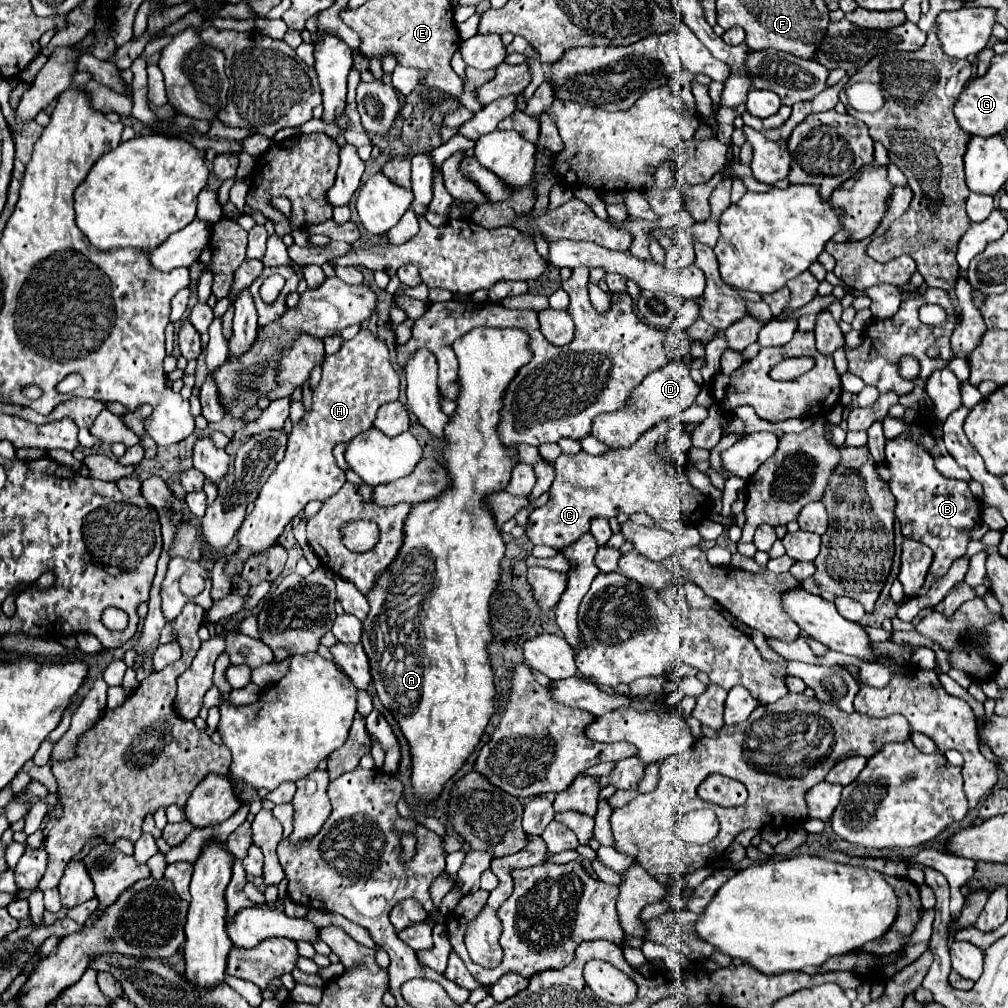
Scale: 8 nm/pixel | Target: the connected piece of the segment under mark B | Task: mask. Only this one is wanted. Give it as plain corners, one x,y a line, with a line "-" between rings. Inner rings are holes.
901,433
885,443
885,463
891,471
889,487
897,499
897,517
901,515
901,531
906,537
933,545
933,565
927,573
921,593
941,579
953,561
961,559
967,551
969,531
981,521
981,501
973,497
965,481
943,477
933,463
929,451
915,439

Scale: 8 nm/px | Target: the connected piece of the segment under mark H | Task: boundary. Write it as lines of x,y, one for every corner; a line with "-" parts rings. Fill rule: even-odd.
361,329
349,341
343,341
335,355
325,357
321,381
313,389
311,411
305,411
301,421
293,425
283,461
269,475
255,499
255,509
245,517
237,533
239,549
231,555
225,569
229,575
237,575
247,557
275,545
285,525
293,521
309,501
325,501
343,487
345,471
337,467
333,447
337,443
349,443
355,435
371,429
377,409
383,403
397,401
399,393
399,375
391,365
389,349
385,341
367,329

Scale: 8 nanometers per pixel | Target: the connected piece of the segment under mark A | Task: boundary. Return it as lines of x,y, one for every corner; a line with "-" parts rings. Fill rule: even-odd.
477,327
473,331
469,331
467,335
463,335
461,339
457,339
453,343
453,351
457,355
457,361
459,361
459,393
457,393
457,409
455,413
449,417
449,423
445,425
443,429
443,435
447,437
445,439
445,447
443,447
443,467
447,469
447,475
449,475
449,487
435,499
429,499
429,501
423,501
423,503
417,503
417,505
411,505
411,513
407,515
405,523
403,523
403,545
397,553
397,557
391,561
391,565
387,567
385,573
379,575
379,579
375,579
375,587
365,595
367,601
369,601
369,613
367,617
361,621
363,625
363,633
361,633
361,645
369,657
369,665
371,665
371,677
373,677
373,685
375,685
375,691
377,691
377,697
379,701
383,703
383,707
387,707
393,717
397,719
399,723
399,729
403,733
403,737
407,739
409,743
409,751
411,751
411,787
413,787
413,795
417,799
421,799
425,805
429,805
431,801
435,801
445,783
463,767
463,763
469,759
469,755
473,753
473,749
479,745
483,733
485,733
485,727
491,719
491,715
495,713
495,681
493,681
493,667
491,667
491,661
489,661
489,643
493,639
493,629
491,629
491,615
489,615
489,601
501,581
501,559
505,555
505,543
503,543
503,535
501,535
501,529
497,527
495,523
495,517
491,513
491,507
487,505
487,497
491,493
501,493
505,491
505,487
509,485
511,481
511,471
513,467
519,463
519,457
515,457
517,449
515,447
507,447
501,443
499,435
497,435
497,425
501,421
501,401
503,401
503,395
509,387
509,381
517,375
517,371
531,361
531,349
529,349
529,335
523,331
523,329
495,329
495,327

